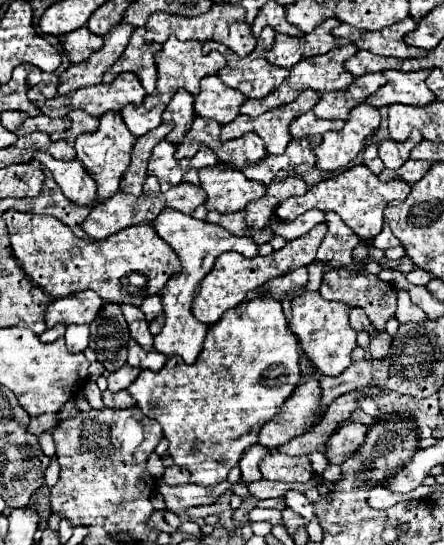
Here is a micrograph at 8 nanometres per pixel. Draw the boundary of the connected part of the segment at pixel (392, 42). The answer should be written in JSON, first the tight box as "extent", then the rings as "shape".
{"extent":[332,19,428,57],"shape":[[[404,19],[400,23],[394,23],[392,27],[384,27],[380,31],[360,31],[352,25],[340,23],[336,29],[332,29],[332,35],[350,39],[358,49],[368,49],[376,51],[376,55],[386,55],[386,57],[424,57],[428,51],[408,47],[404,43],[404,35],[416,29],[414,19]]]}

